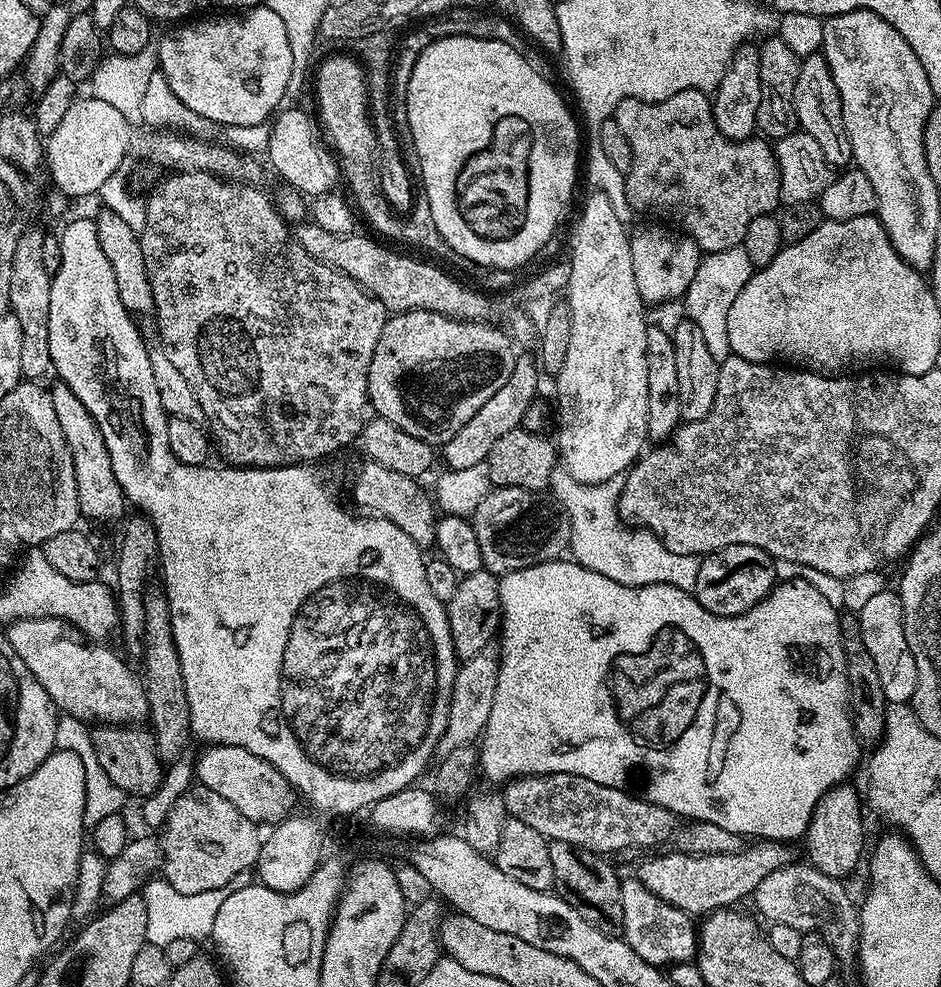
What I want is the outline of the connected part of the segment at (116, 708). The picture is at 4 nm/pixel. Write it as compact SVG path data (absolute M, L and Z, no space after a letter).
M26 618L7 625L6 635L14 654L26 662L30 674L50 694L52 703L65 717L101 724L140 726L148 718L148 695L143 679L132 673L119 651L111 652L103 643L87 639L84 633L58 618Z

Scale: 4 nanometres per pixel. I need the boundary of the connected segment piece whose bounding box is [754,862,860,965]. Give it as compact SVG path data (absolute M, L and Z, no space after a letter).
M789 862L785 868L766 874L754 893L756 908L773 924L794 926L801 934L819 933L834 950L841 965L857 959L860 946L860 910L857 901L848 897L841 881L822 874L807 862Z

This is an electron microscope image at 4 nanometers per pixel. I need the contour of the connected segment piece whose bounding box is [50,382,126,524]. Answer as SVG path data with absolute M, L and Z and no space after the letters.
M56 382L56 385L51 385L50 391L54 402L54 415L58 417L58 426L62 426L62 438L66 438L66 446L74 462L81 517L85 521L93 520L96 524L108 524L116 519L119 521L125 515L124 491L122 486L118 486L118 478L114 478L114 466L110 466L110 450L106 450L106 438L102 438L98 422L94 422L78 394L74 394L68 384Z

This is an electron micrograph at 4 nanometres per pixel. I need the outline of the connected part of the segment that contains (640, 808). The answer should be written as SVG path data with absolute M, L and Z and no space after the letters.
M578 774L518 776L503 785L502 795L504 811L511 819L526 822L549 842L570 842L597 854L664 844L678 832L678 818L670 810L623 788L602 786Z

